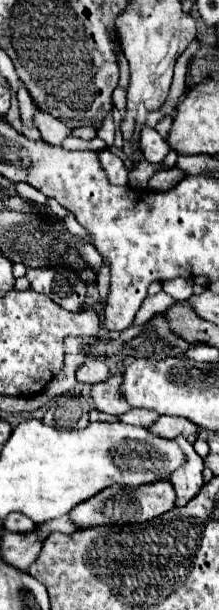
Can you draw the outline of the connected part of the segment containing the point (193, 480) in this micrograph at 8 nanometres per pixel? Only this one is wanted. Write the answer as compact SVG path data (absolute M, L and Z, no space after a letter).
M183 436L175 440L187 454L187 462L181 470L177 470L171 476L171 484L177 492L177 506L185 506L191 498L195 498L195 494L203 486L203 460L199 458L199 454L193 450L193 446Z

